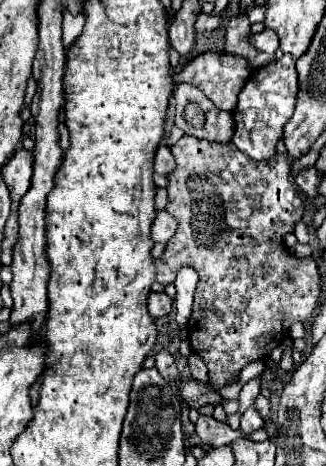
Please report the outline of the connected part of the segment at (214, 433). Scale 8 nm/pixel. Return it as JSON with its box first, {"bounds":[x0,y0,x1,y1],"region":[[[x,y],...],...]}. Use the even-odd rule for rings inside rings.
{"bounds":[195,415,245,447],"region":[[[201,415],[199,417],[199,421],[195,425],[195,433],[205,443],[211,443],[211,447],[231,445],[235,439],[245,437],[240,429],[233,430],[227,423],[221,423],[221,421],[213,419],[211,415]]]}

